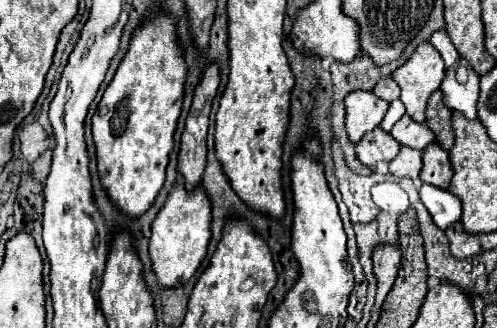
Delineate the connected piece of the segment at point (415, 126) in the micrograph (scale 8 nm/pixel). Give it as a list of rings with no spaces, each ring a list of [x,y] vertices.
[[[404,115],[392,129],[390,135],[404,147],[422,151],[426,145],[434,141],[434,133],[426,127],[426,123],[414,123],[408,115]]]

